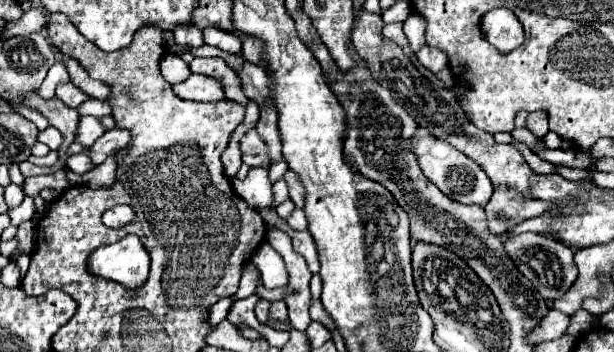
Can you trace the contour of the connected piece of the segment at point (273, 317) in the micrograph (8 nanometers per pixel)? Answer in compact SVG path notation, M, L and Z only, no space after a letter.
M273 301L271 307L269 307L269 323L271 321L281 321L287 325L287 329L293 329L291 323L289 323L289 317L287 317L287 307L283 301Z

